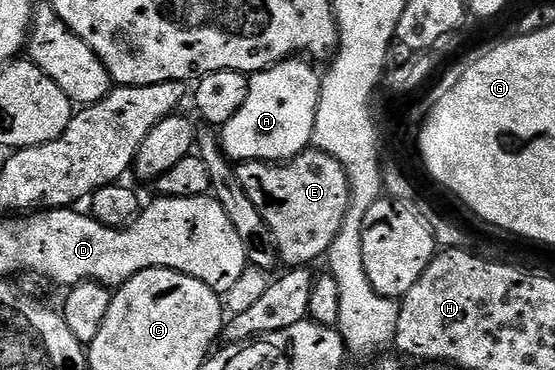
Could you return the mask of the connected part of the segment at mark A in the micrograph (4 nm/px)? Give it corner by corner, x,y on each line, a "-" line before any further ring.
293,55
287,61
279,61
277,65
271,65
261,73
254,73
248,77
246,103
242,103
238,115
234,115
234,119
224,124
219,134
220,143
224,146
224,153
228,158
236,163
241,161
283,163
292,160
312,145
322,80
321,74
319,72
316,74
312,68
314,65
311,60

